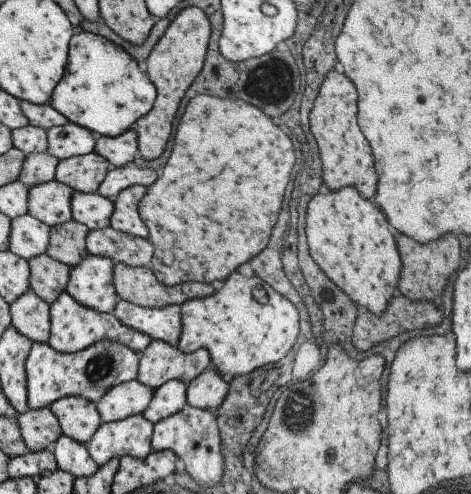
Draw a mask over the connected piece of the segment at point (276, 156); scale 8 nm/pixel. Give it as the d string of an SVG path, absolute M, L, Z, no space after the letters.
M197 95L176 128L174 150L162 170L162 178L147 188L139 204L139 216L146 224L149 242L154 244L150 268L158 282L172 287L188 280L226 280L240 264L262 252L278 220L292 168L292 140L262 110L242 99L238 102Z

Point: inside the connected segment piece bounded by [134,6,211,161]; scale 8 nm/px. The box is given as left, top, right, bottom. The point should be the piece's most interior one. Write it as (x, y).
(175, 62)

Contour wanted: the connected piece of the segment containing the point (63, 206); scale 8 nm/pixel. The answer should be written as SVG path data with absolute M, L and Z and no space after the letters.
M57 181L30 187L27 214L50 228L60 226L71 220L72 194L70 186Z

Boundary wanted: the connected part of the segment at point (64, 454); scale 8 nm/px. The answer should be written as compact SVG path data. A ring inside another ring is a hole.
M61 435L51 447L58 470L70 472L74 478L93 476L98 471L98 464L90 458L86 446Z

